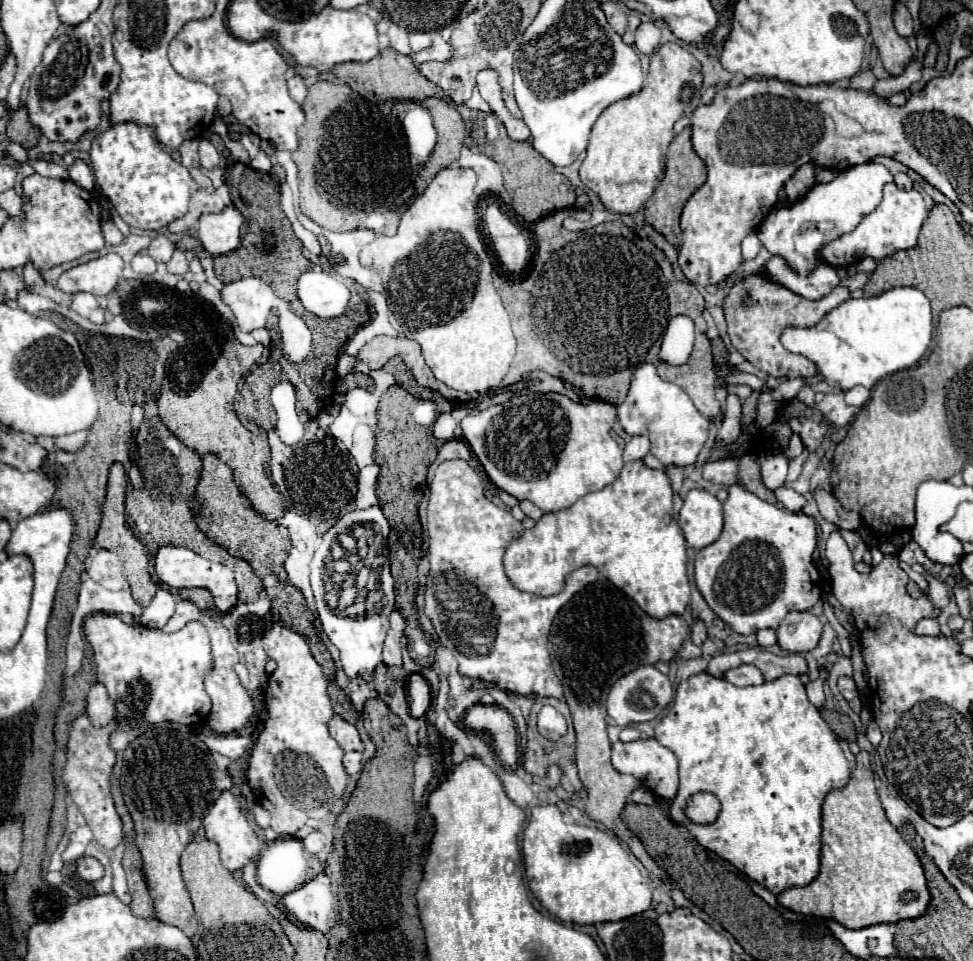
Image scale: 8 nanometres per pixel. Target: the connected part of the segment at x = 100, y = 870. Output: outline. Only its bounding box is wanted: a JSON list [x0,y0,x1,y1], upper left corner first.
[78,859,104,881]

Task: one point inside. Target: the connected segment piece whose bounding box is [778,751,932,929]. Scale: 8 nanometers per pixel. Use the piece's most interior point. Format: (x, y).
(869, 875)

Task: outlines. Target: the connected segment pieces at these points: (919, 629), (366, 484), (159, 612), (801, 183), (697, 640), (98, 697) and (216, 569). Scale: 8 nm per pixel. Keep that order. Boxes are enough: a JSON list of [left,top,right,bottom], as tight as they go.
[[916,619,942,637],[356,465,380,509],[140,589,176,629],[784,163,816,203],[690,621,706,647],[86,683,116,727],[156,547,236,613]]

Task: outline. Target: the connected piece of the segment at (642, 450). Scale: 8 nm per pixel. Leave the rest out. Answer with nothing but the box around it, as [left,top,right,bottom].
[624,437,650,461]

